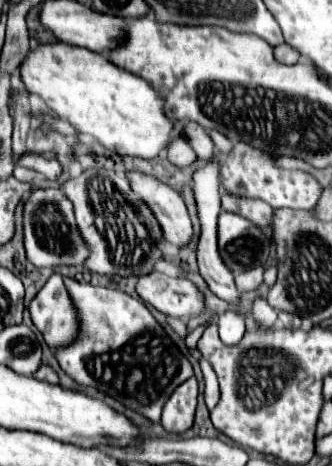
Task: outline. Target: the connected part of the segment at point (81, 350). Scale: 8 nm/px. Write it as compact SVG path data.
M66 277L64 283L78 307L80 335L70 347L56 351L62 371L78 385L94 387L152 423L158 423L168 395L194 375L190 361L178 351L140 299L114 287L78 283L72 277Z

